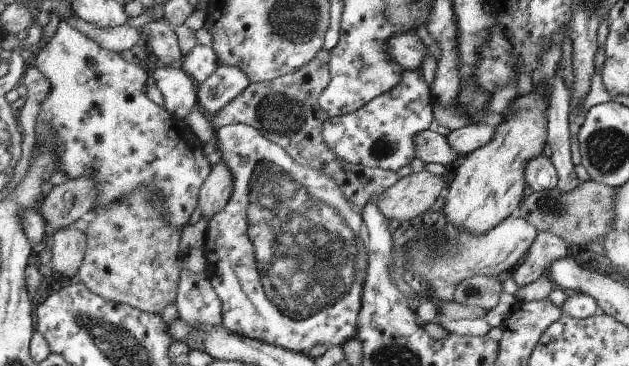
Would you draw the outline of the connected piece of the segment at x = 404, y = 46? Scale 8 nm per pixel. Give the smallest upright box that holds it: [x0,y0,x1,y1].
[388,31,428,71]

